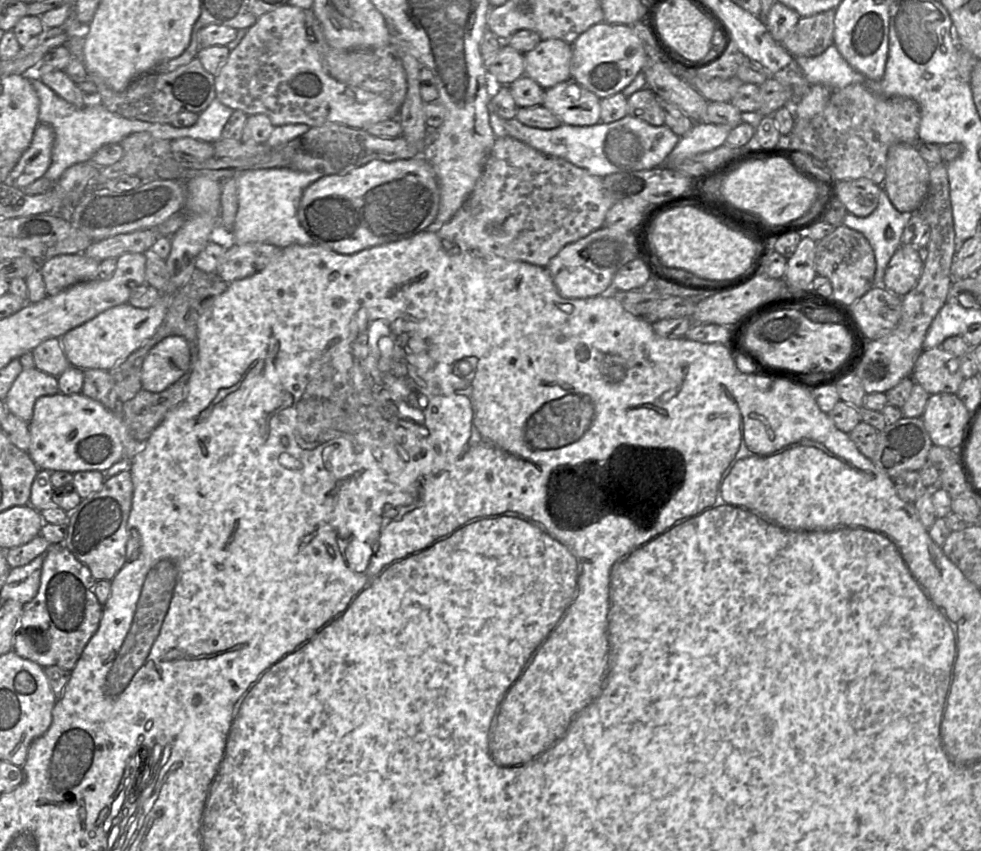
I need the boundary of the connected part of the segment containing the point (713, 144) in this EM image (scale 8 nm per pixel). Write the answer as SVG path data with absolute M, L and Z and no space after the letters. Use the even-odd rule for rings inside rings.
M695 122L692 129L680 137L679 143L667 160L688 158L699 153L714 150L726 143L731 127L723 124Z

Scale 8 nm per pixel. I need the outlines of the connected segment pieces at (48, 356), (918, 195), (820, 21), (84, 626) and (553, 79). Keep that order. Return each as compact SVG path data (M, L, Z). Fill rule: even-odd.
M61 338L43 341L32 351L35 368L46 374L60 376L71 366L61 345Z
M897 143L887 154L886 177L882 189L887 193L893 206L903 214L916 212L922 204L929 187L929 165L918 153L916 145Z
M829 9L809 17L800 17L781 42L793 57L814 57L834 44L836 9Z
M50 545L45 552L37 594L26 604L15 634L13 650L24 659L41 667L58 666L71 671L86 644L99 627L103 606L94 593L95 579L90 569L80 562L63 545ZM27 628L43 631L47 637L47 649L38 652L27 636Z
M542 40L524 59L525 75L544 90L571 78L572 45L563 40Z

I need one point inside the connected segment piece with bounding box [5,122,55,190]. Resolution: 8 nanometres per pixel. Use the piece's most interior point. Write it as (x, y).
(34, 162)

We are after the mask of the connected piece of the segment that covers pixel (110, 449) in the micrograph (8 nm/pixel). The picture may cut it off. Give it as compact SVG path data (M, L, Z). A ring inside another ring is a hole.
M57 393L39 397L29 422L30 445L28 454L39 469L47 471L67 471L72 474L79 471L104 472L123 457L124 421L120 413L114 413L82 393L64 395Z

